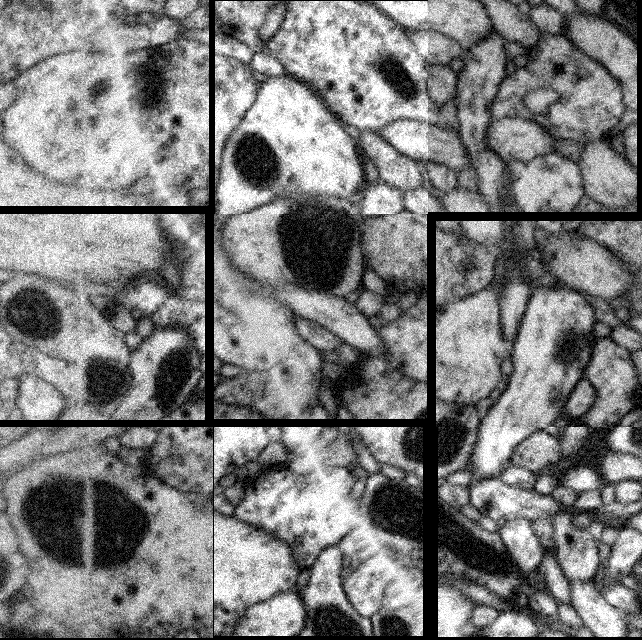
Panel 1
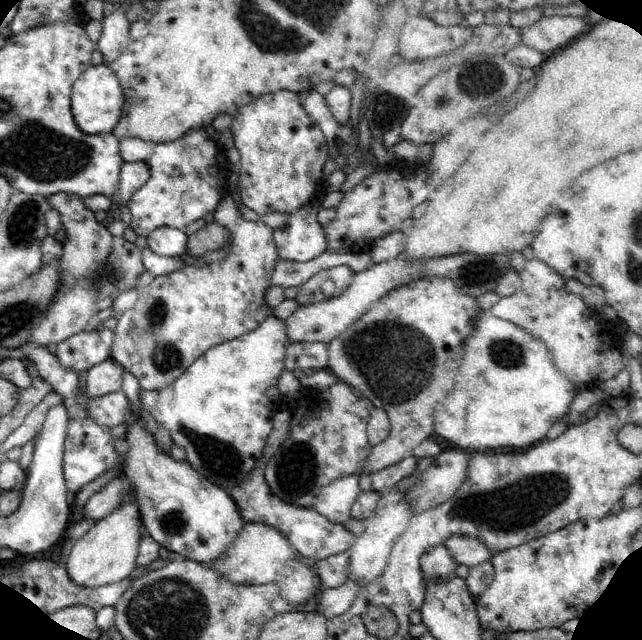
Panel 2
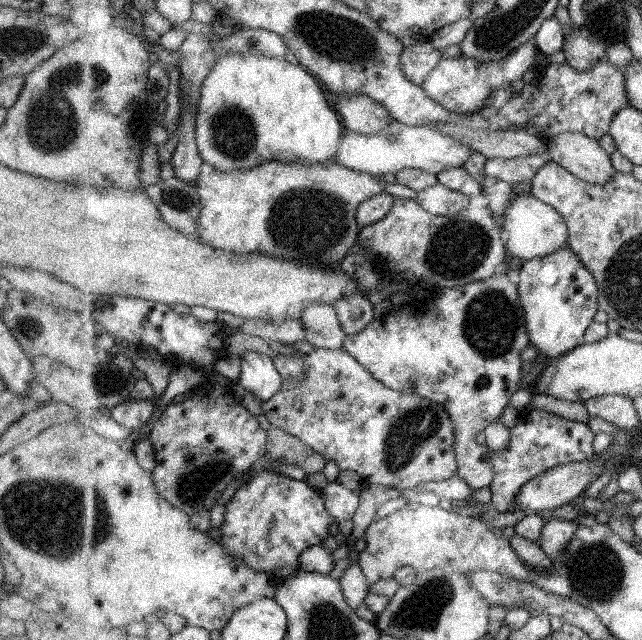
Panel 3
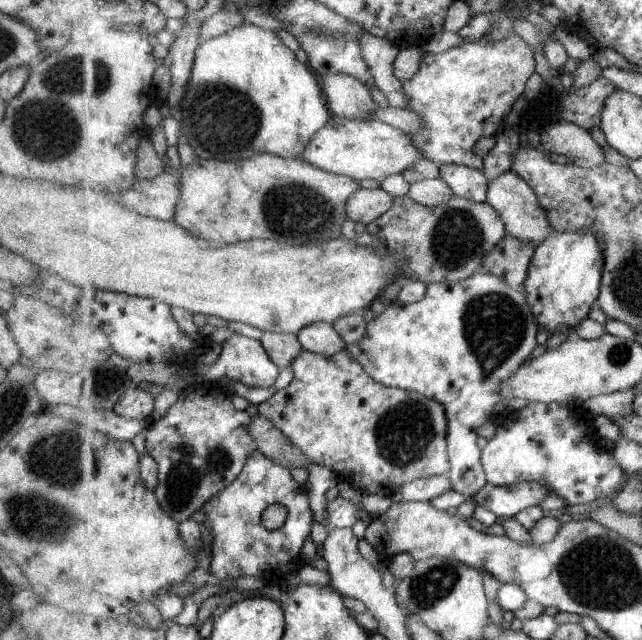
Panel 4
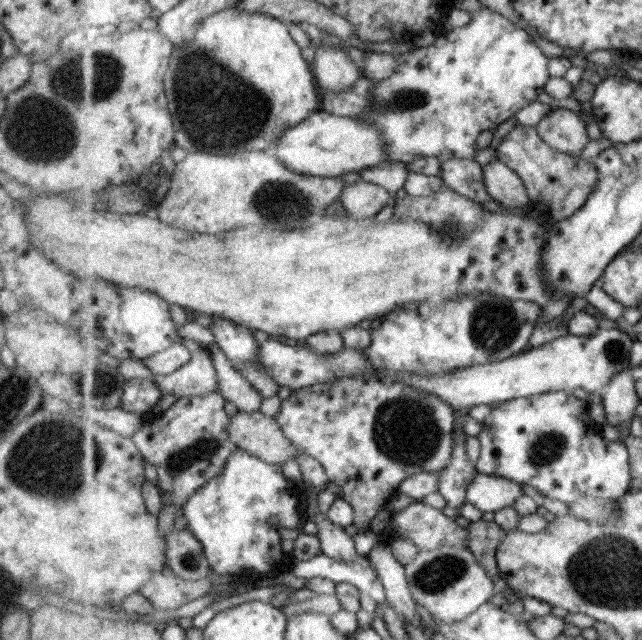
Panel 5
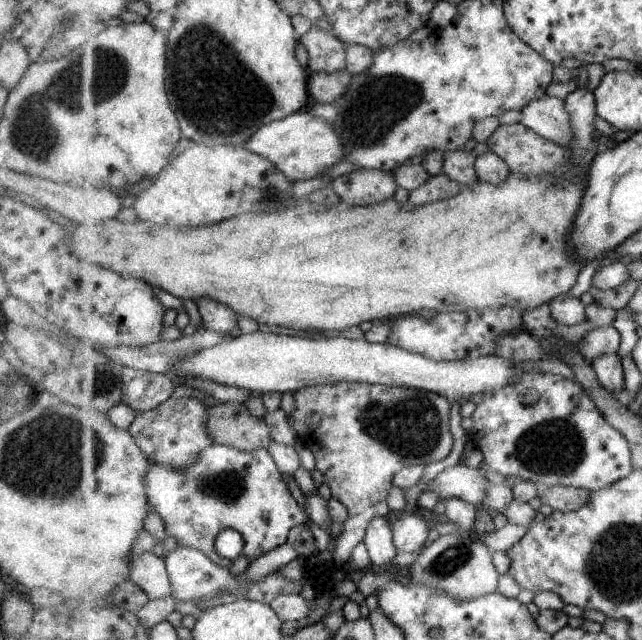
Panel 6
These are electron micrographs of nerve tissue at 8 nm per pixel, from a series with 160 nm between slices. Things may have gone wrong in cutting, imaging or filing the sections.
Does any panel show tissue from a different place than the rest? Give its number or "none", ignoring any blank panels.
none

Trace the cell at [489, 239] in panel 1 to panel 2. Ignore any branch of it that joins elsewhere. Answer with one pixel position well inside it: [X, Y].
[333, 501]

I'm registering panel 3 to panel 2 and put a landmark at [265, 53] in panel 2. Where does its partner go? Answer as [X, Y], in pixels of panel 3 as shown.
[130, 515]

